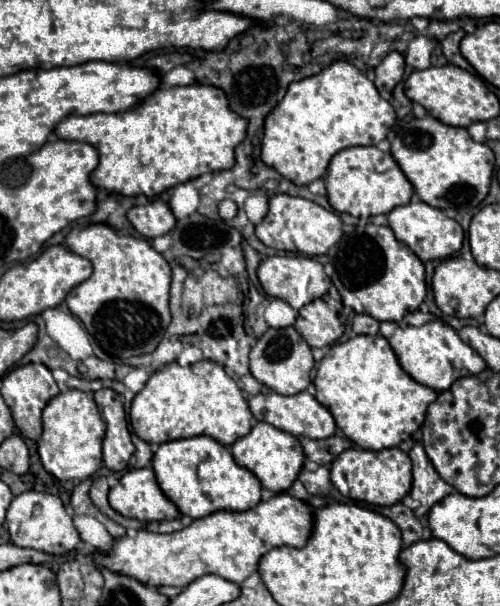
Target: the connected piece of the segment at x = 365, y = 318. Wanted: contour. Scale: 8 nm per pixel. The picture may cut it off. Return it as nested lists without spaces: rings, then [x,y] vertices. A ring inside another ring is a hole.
[[[357,314],[353,320],[353,332],[355,334],[377,334],[379,332],[379,322],[369,316],[369,314]]]

